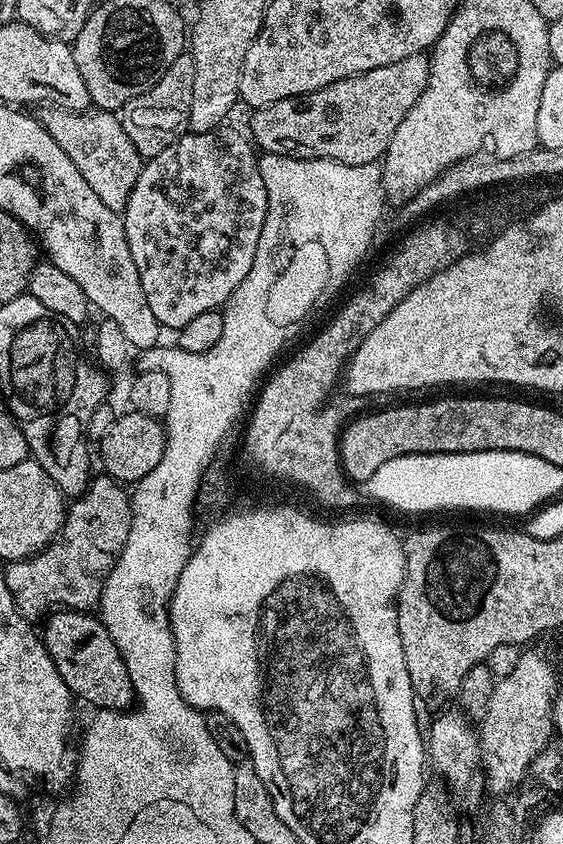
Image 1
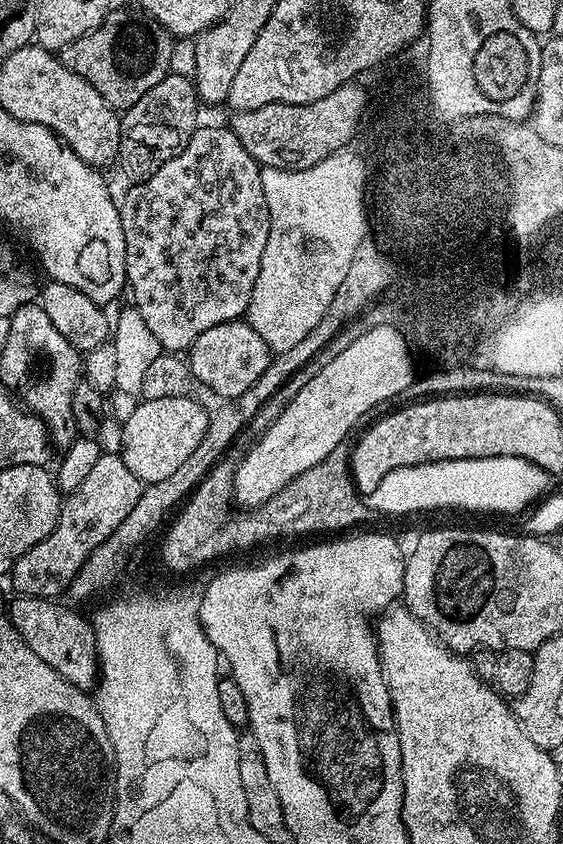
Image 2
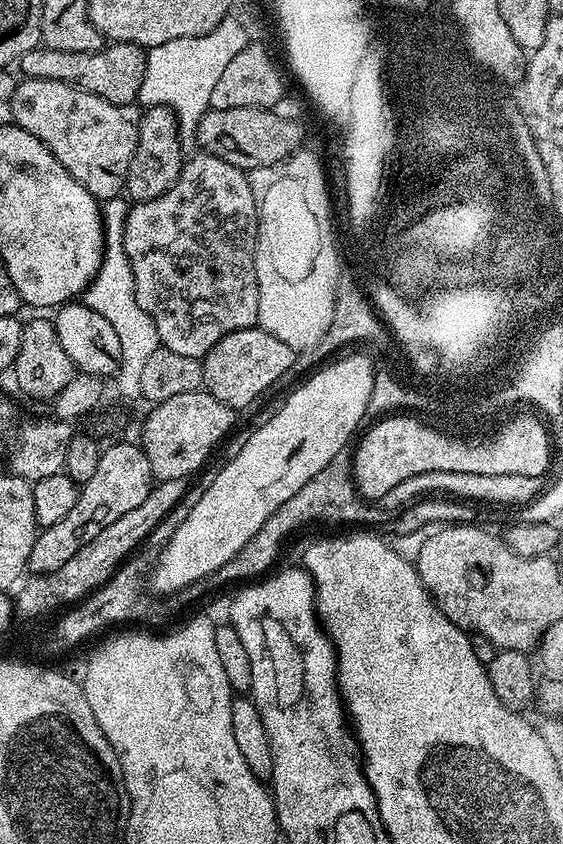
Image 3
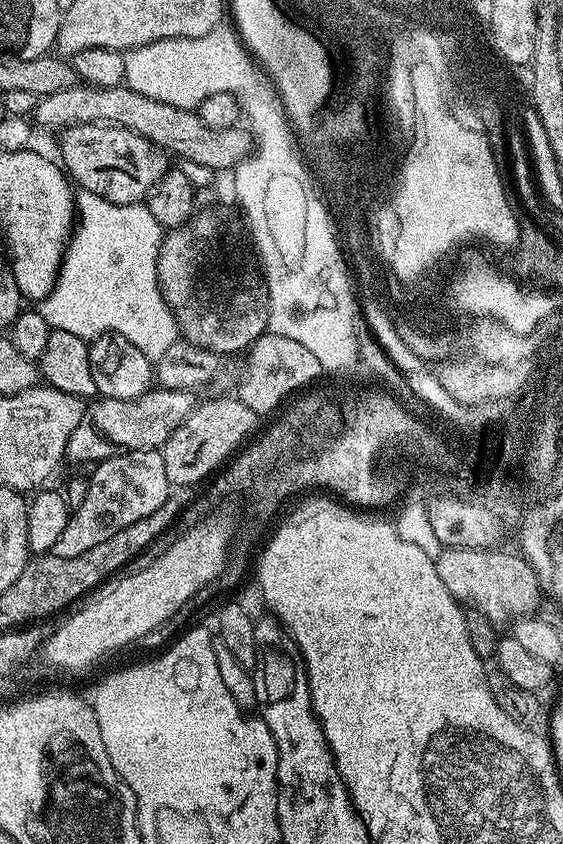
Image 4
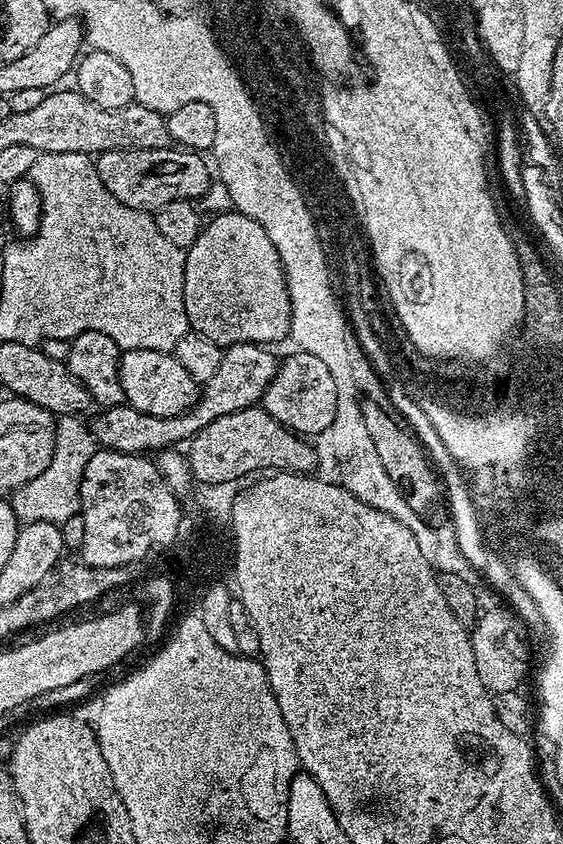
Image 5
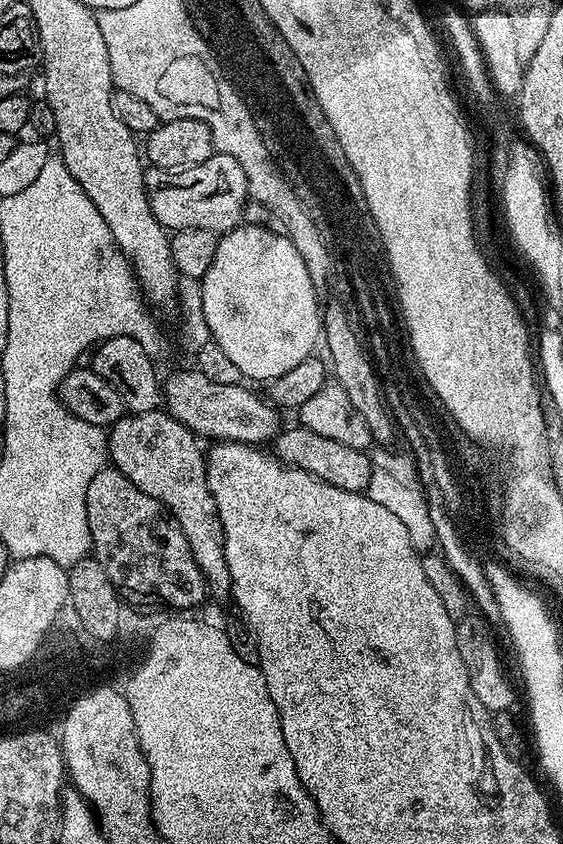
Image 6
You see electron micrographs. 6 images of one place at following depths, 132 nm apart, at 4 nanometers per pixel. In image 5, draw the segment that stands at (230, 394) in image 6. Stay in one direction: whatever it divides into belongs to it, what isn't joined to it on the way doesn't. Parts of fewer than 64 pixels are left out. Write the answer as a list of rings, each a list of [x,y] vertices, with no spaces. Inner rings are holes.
[[[130,349],[120,361],[120,381],[127,407],[161,418],[191,412],[202,395],[201,385],[172,352]]]

